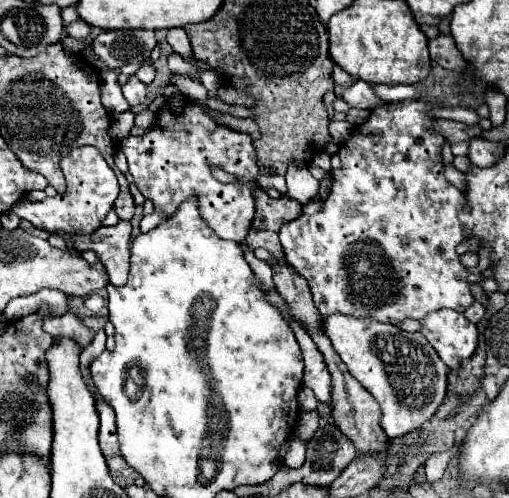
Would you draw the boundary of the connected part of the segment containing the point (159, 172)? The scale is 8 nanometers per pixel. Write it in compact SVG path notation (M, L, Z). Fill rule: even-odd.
M179 94L175 100L165 100L157 110L155 124L149 132L121 140L121 150L127 156L129 172L139 192L151 200L155 210L165 214L165 218L171 218L181 202L195 196L201 218L219 238L241 242L247 236L255 214L255 192L259 190L259 166L249 134L221 124L195 100ZM211 166L233 174L237 180L231 184L217 182L211 176Z

